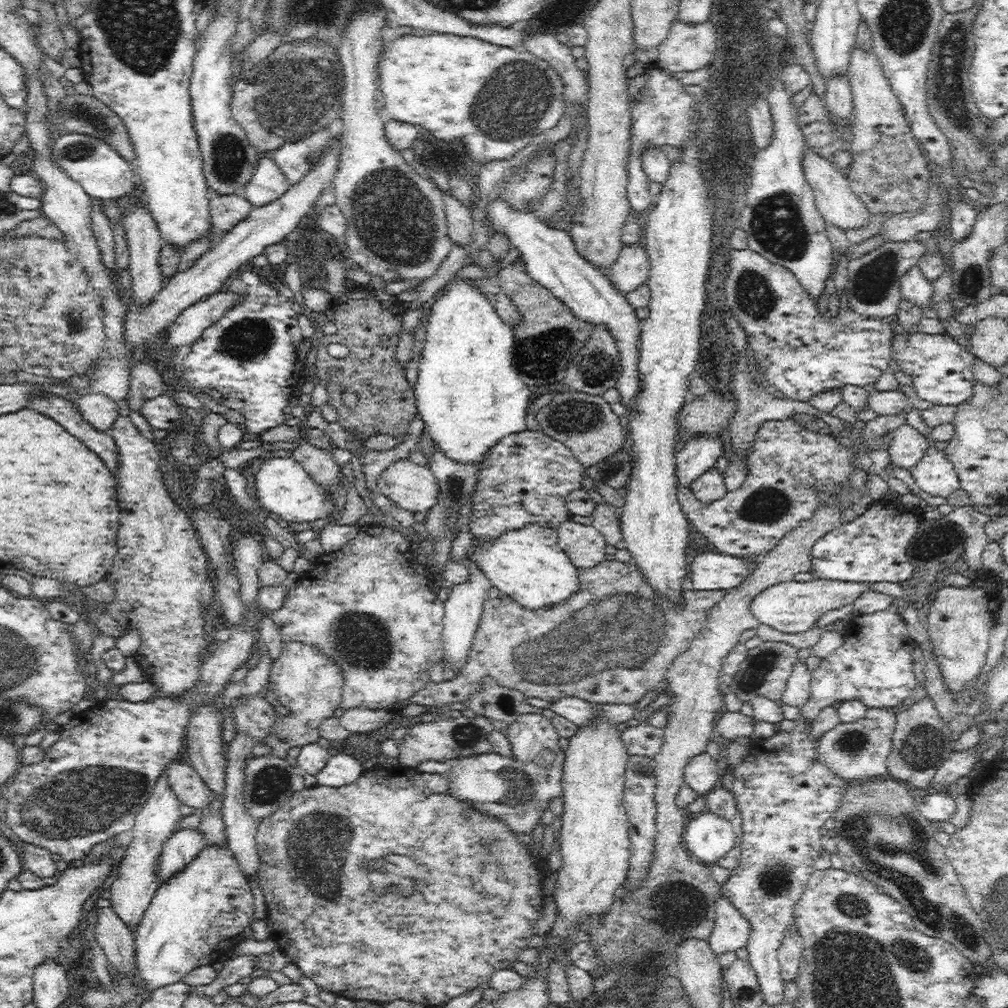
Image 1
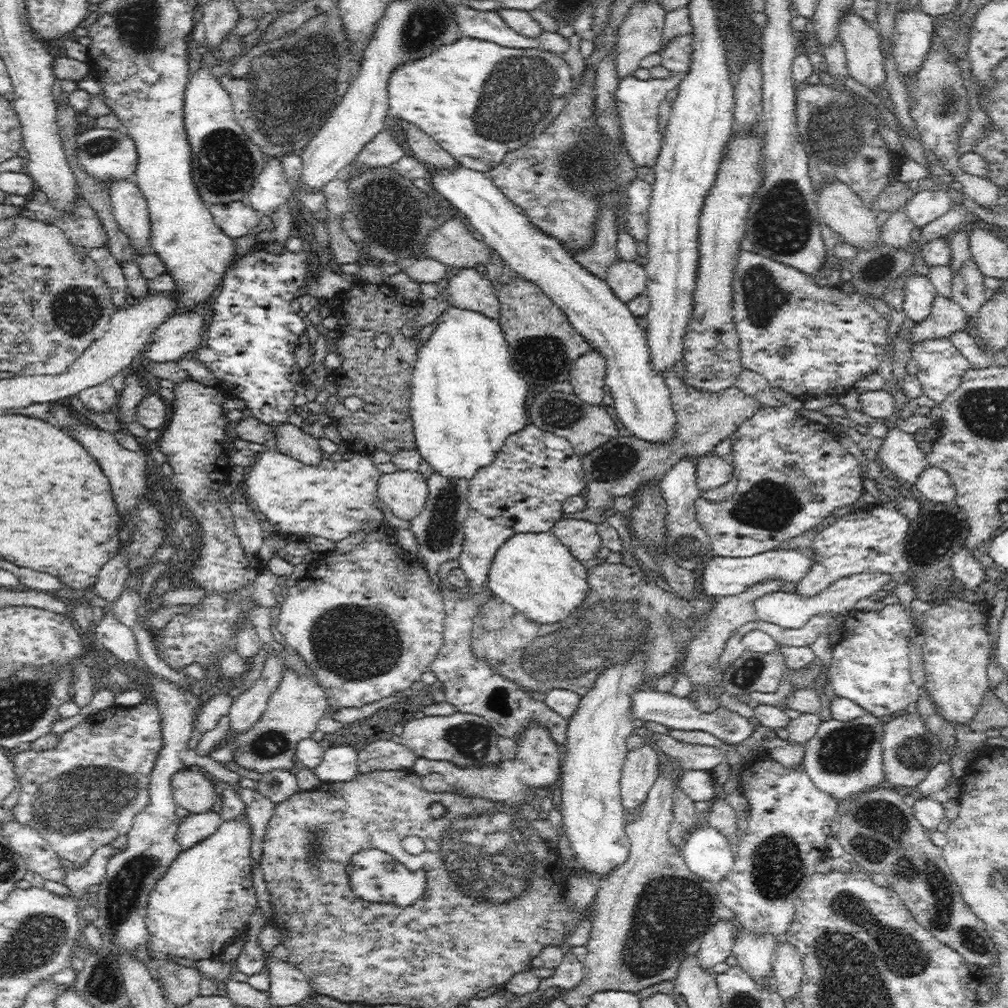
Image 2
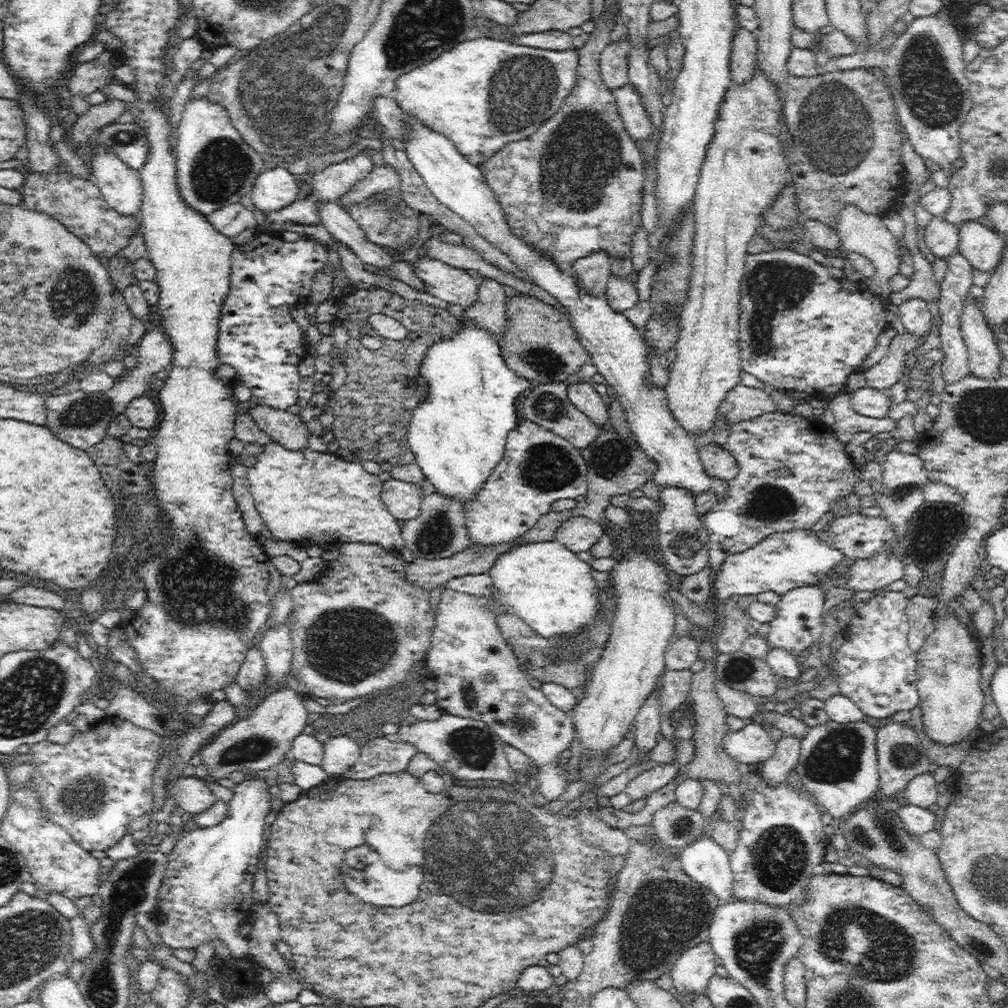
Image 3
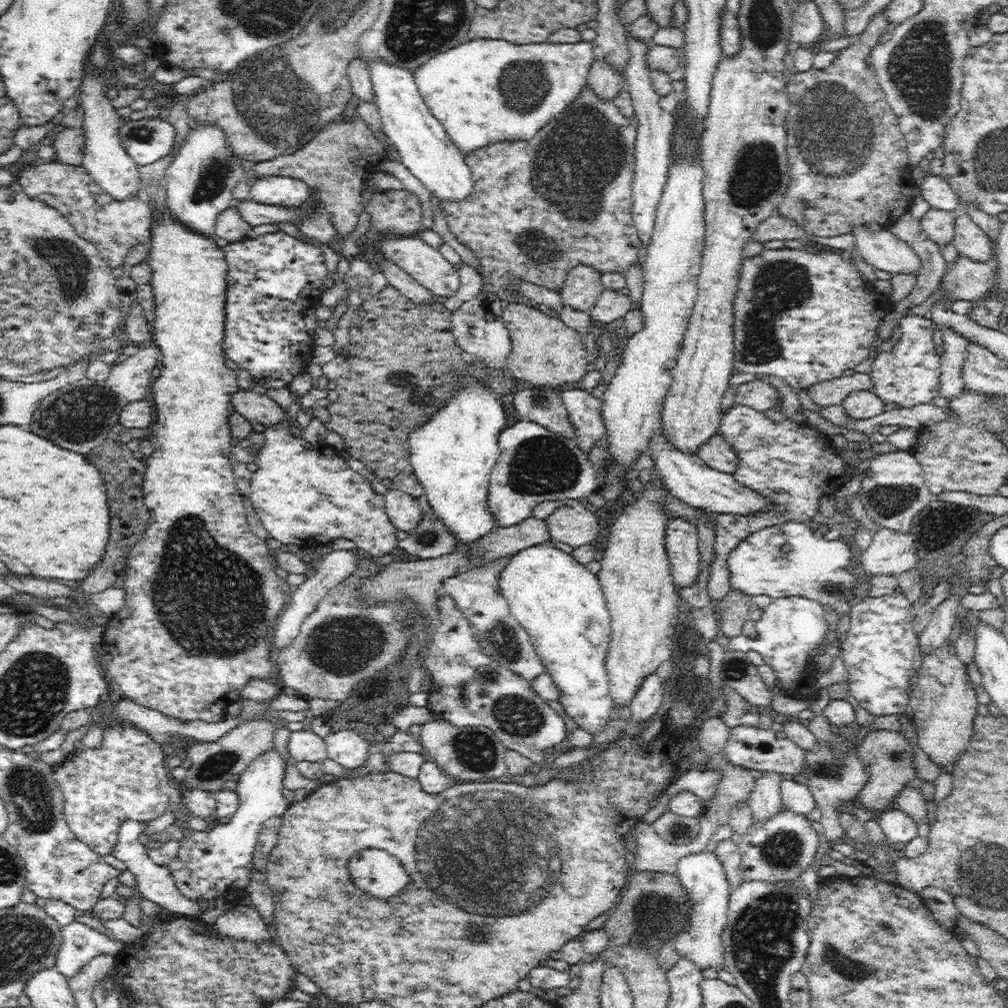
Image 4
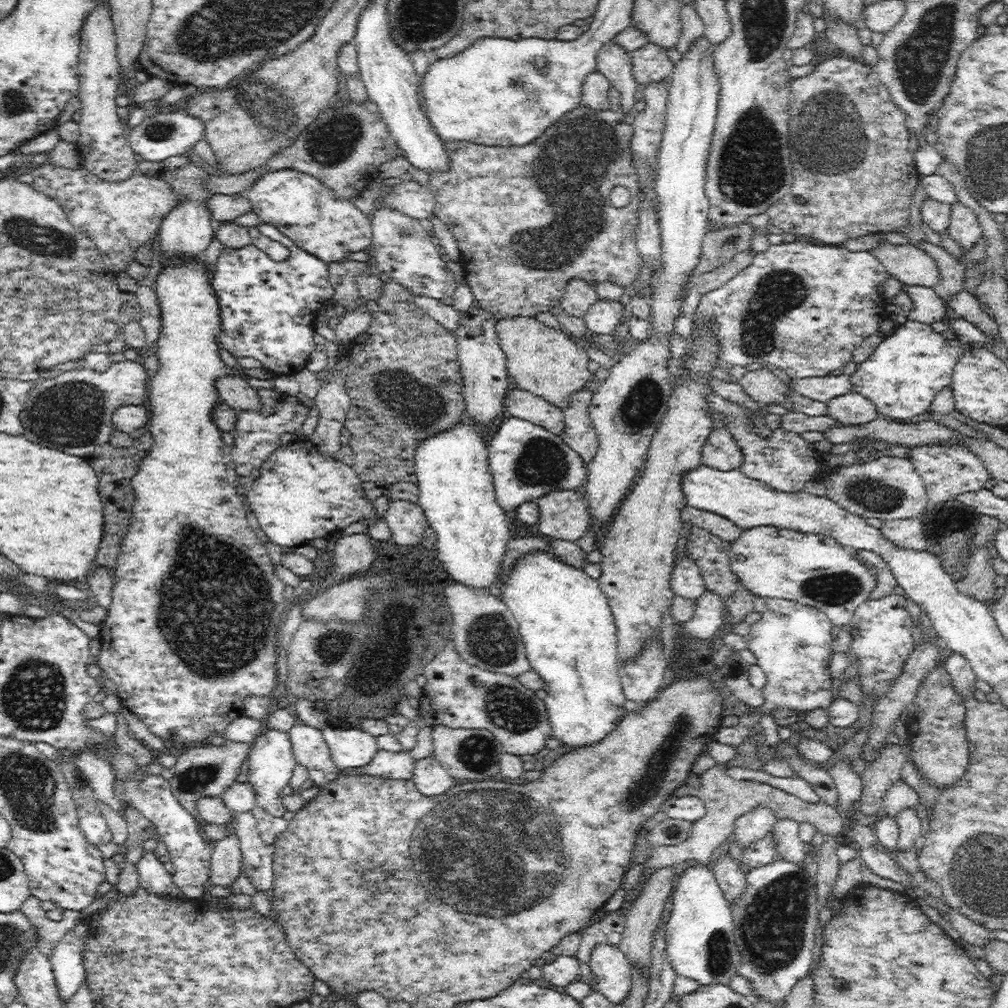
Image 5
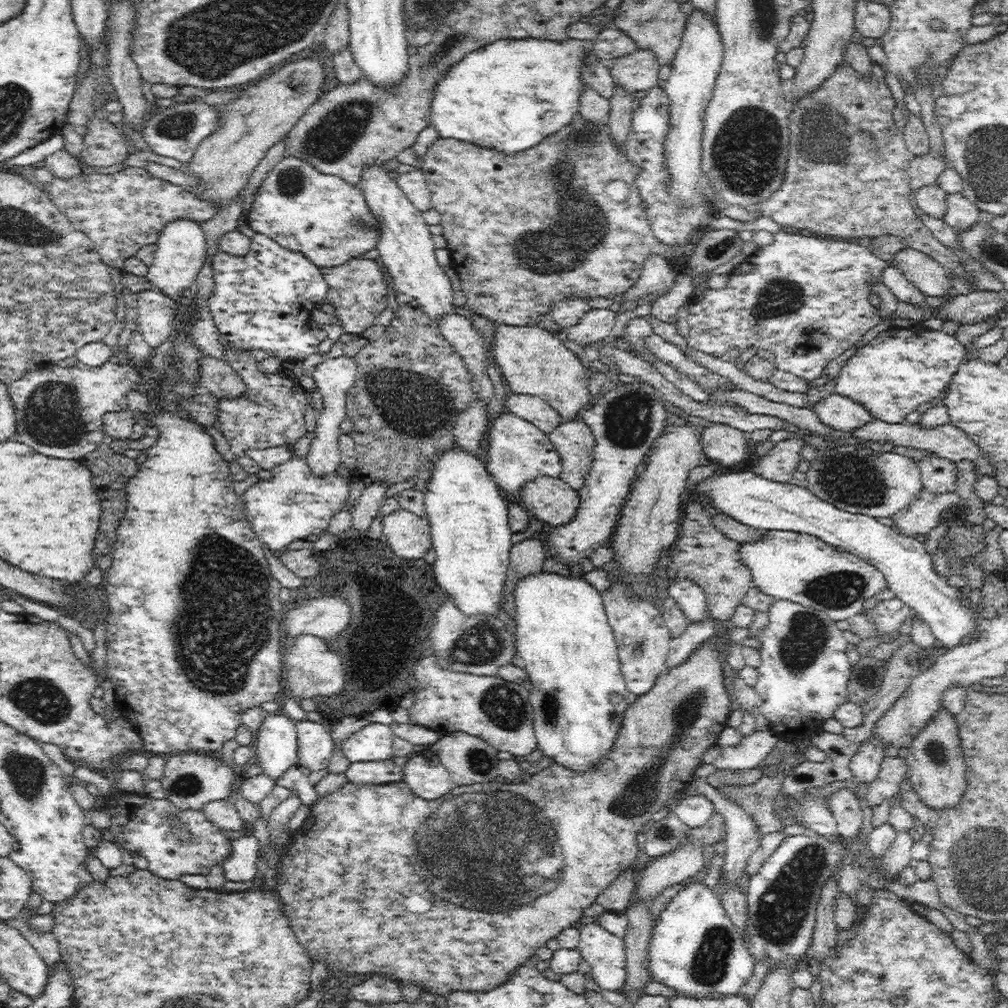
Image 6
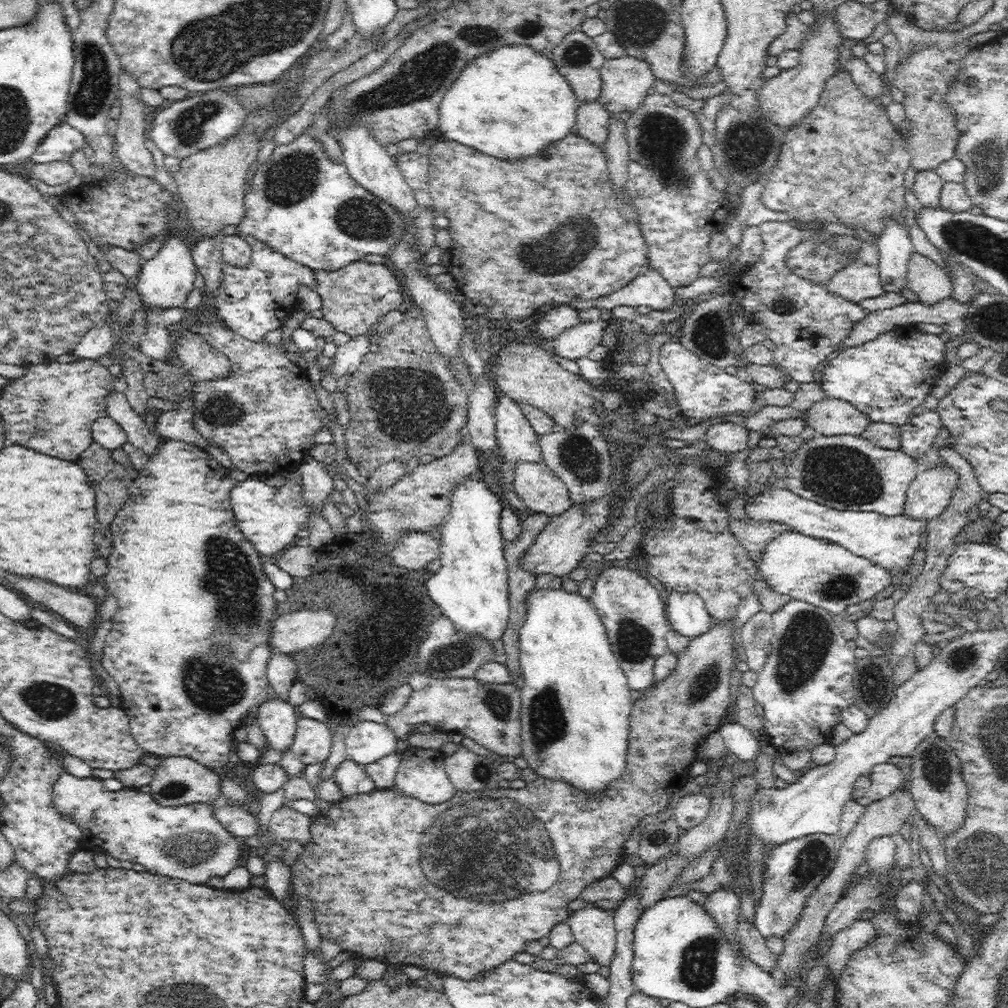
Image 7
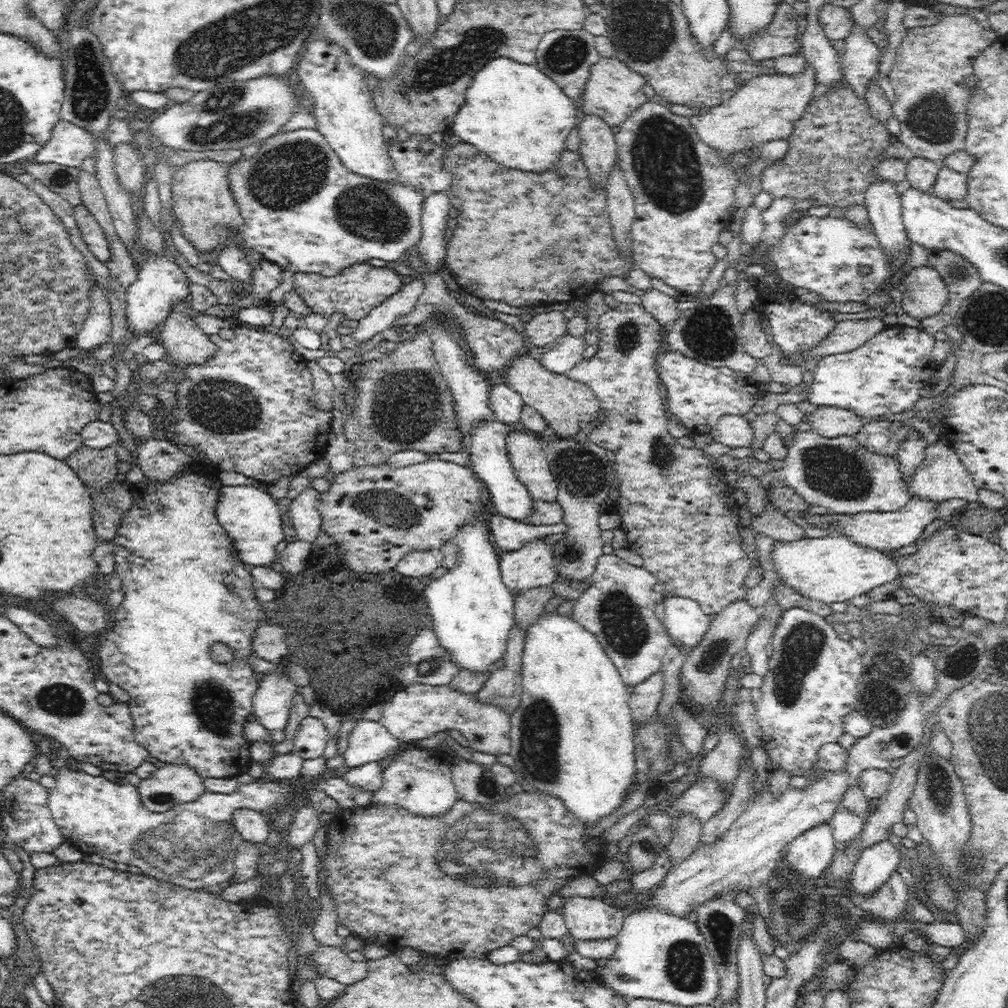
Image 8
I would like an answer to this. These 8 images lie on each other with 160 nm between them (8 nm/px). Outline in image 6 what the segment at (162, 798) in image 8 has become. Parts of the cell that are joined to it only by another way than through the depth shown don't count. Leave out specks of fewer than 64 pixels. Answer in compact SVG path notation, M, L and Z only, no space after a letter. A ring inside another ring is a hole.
M186 753L173 755L164 764L164 774L160 778L165 798L182 811L203 811L204 806L214 801L222 801L232 794L236 782L234 770L223 759L210 754Z

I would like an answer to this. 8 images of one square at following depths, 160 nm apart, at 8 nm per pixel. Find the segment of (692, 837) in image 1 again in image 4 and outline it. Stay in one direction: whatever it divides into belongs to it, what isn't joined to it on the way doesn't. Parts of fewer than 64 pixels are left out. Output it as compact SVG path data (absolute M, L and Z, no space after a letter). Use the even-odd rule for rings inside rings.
M708 849L698 854L690 853L677 862L676 877L690 895L690 924L678 932L673 948L680 956L684 955L694 961L702 970L724 966L724 945L721 934L728 924L729 896L732 886L726 879L726 871L716 856Z

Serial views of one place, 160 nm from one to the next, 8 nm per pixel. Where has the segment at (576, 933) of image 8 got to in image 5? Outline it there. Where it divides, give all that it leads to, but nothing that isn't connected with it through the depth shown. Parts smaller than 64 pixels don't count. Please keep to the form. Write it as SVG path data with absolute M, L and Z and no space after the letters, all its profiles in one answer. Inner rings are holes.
M596 944L591 952L589 966L595 976L592 987L612 1005L621 1004L629 996L632 968L616 944Z

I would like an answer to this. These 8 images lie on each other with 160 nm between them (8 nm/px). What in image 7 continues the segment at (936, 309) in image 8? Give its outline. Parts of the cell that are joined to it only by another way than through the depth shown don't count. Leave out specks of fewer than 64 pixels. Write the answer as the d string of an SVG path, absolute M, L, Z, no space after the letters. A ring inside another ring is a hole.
M914 251L907 266L907 286L925 305L936 304L953 293L951 278L930 258Z

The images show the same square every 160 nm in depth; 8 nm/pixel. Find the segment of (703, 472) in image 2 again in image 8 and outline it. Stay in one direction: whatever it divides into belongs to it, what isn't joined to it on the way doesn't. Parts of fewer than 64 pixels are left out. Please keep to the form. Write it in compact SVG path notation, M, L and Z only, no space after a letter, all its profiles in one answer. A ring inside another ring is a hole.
M732 414L720 416L711 427L710 433L714 441L730 448L748 447L754 438L751 422Z

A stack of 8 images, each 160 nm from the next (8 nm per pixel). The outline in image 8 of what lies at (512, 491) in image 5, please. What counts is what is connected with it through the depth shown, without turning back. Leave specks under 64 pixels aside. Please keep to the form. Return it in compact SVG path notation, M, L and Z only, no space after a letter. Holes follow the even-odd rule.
M506 383L494 385L489 390L489 404L495 420L520 427L520 412L525 406L523 398Z

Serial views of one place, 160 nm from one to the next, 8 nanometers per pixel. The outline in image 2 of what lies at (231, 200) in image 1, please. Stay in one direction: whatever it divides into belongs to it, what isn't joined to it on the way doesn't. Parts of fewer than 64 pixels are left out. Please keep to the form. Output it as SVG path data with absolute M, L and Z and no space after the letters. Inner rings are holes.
M245 200L226 204L208 205L215 223L230 237L240 238L260 222L260 214L254 207L246 206Z

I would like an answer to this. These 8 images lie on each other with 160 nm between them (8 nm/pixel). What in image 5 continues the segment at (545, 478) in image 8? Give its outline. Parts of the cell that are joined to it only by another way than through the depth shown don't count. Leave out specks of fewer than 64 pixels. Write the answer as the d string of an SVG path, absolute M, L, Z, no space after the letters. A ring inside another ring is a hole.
M554 490L536 503L540 517L535 531L541 535L576 542L593 526L586 500L574 490Z

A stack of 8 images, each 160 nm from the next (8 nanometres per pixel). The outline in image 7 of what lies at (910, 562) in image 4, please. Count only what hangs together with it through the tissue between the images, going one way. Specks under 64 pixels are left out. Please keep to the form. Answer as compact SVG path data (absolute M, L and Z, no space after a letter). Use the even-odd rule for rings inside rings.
M945 462L944 467L919 468L907 490L904 517L930 521L946 510L958 486L958 475Z

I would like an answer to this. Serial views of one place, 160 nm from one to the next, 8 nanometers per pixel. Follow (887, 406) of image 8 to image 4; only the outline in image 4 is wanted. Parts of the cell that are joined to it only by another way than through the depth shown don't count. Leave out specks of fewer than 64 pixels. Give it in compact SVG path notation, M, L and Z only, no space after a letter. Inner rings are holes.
M907 315L899 320L902 331L891 353L881 351L868 372L872 379L872 391L884 404L894 402L900 408L912 408L928 404L939 396L939 376L941 373L941 350L937 348L932 336L936 326L928 317Z

